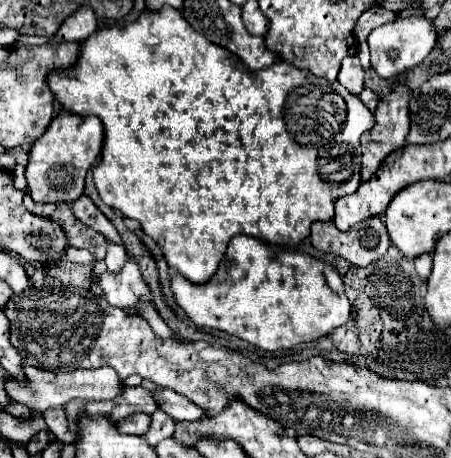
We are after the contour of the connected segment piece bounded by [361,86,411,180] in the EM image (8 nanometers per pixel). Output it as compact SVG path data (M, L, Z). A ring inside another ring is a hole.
M397 86L389 96L385 96L385 98L381 98L379 100L379 106L377 106L377 110L375 110L375 126L371 128L371 130L367 130L363 136L361 136L361 148L363 148L363 164L361 164L361 180L369 180L379 168L381 168L381 164L385 162L385 158L391 154L391 152L395 152L395 150L399 150L399 148L403 148L407 142L405 142L405 138L407 138L407 134L409 134L409 88L407 86Z

